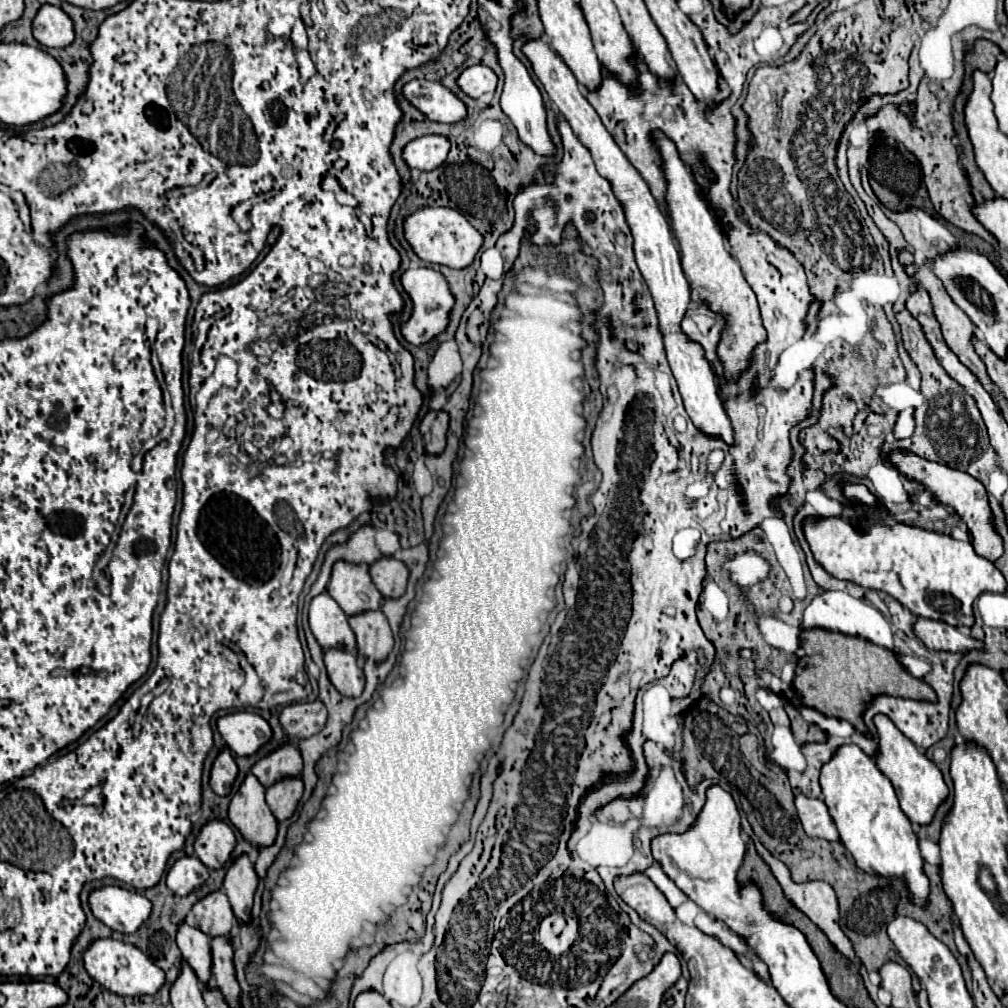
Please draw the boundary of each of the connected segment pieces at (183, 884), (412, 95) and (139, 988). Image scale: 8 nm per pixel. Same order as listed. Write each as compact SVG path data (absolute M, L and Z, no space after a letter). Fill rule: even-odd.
M183 856L167 872L167 886L175 894L185 896L193 888L201 886L207 878L209 878L207 866L197 856Z
M411 80L403 86L403 96L413 104L425 118L433 122L459 122L467 114L467 106L451 94L441 82Z
M95 938L83 950L83 964L85 964L87 974L93 980L97 980L105 990L119 996L155 994L165 982L163 970L157 968L143 952L139 952L139 948L121 940L113 940L113 938Z

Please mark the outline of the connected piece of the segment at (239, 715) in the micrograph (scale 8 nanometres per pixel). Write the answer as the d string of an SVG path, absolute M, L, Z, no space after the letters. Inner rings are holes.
M233 712L217 720L217 730L231 752L251 756L271 738L269 724L253 712Z

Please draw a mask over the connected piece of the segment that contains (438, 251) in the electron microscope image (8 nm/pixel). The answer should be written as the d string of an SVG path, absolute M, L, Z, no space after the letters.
M419 208L409 214L403 222L405 240L411 244L413 252L429 264L445 264L449 268L465 268L473 262L479 246L483 244L481 234L457 212L451 208Z

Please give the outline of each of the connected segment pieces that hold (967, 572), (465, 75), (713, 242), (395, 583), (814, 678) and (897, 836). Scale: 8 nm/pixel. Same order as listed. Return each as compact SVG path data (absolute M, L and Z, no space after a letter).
M847 480L839 484L845 500L855 504L857 512L863 512L867 520L863 520L863 524L851 524L839 516L807 516L801 524L815 560L831 576L855 582L863 588L887 592L917 616L943 620L951 626L973 624L973 602L981 592L1005 592L1003 574L993 562L977 556L971 542L897 522L867 486Z
M477 64L477 66L469 66L467 70L461 72L461 76L457 78L457 86L471 98L479 98L485 92L495 92L497 86L497 76L491 68Z
M663 134L655 138L655 144L659 146L663 154L663 170L667 178L667 202L669 202L669 214L671 214L671 228L679 244L679 252L683 256L683 272L691 284L691 288L697 290L701 302L709 304L715 312L725 312L729 320L729 330L723 334L719 342L719 356L725 364L725 374L735 376L739 374L747 362L749 354L755 344L765 340L765 330L759 320L759 306L755 300L755 292L747 284L737 260L731 258L725 236L721 228L715 224L715 216L707 208L705 200L699 196L699 186L693 182L693 174L685 164L679 160L679 154Z
M383 556L383 558L375 560L369 566L369 572L371 572L371 578L373 578L375 586L379 588L379 592L385 598L389 598L389 596L397 598L397 596L401 596L405 592L409 570L401 560Z
M821 628L801 630L799 658L805 658L805 662L795 674L793 692L801 700L801 704L825 716L849 720L859 732L867 730L861 714L867 702L877 694L931 702L937 700L935 692L923 680L913 678L891 650L879 648L877 644L871 644L869 640L859 636L847 636Z
M843 744L835 756L821 768L823 802L827 804L837 826L843 846L853 854L857 866L869 874L903 878L911 896L919 906L927 904L929 878L923 874L923 856L911 822L899 808L899 800L891 782L879 772L875 760L857 744Z

